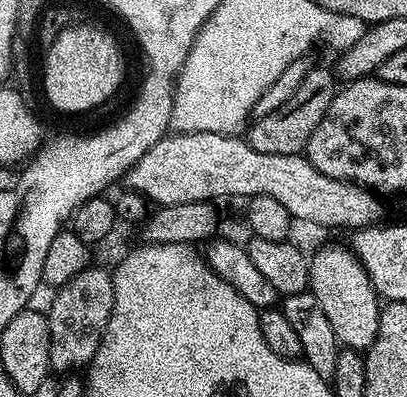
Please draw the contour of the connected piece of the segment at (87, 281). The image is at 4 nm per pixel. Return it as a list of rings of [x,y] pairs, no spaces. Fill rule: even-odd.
[[[87,268],[72,279],[64,286],[56,291],[57,294],[53,298],[53,303],[47,309],[47,317],[49,319],[49,327],[51,328],[51,367],[54,371],[69,370],[65,372],[73,372],[76,366],[92,363],[93,357],[97,354],[99,344],[105,335],[107,328],[107,320],[111,316],[111,308],[115,304],[115,288],[113,287],[113,275],[107,269],[93,270]]]

